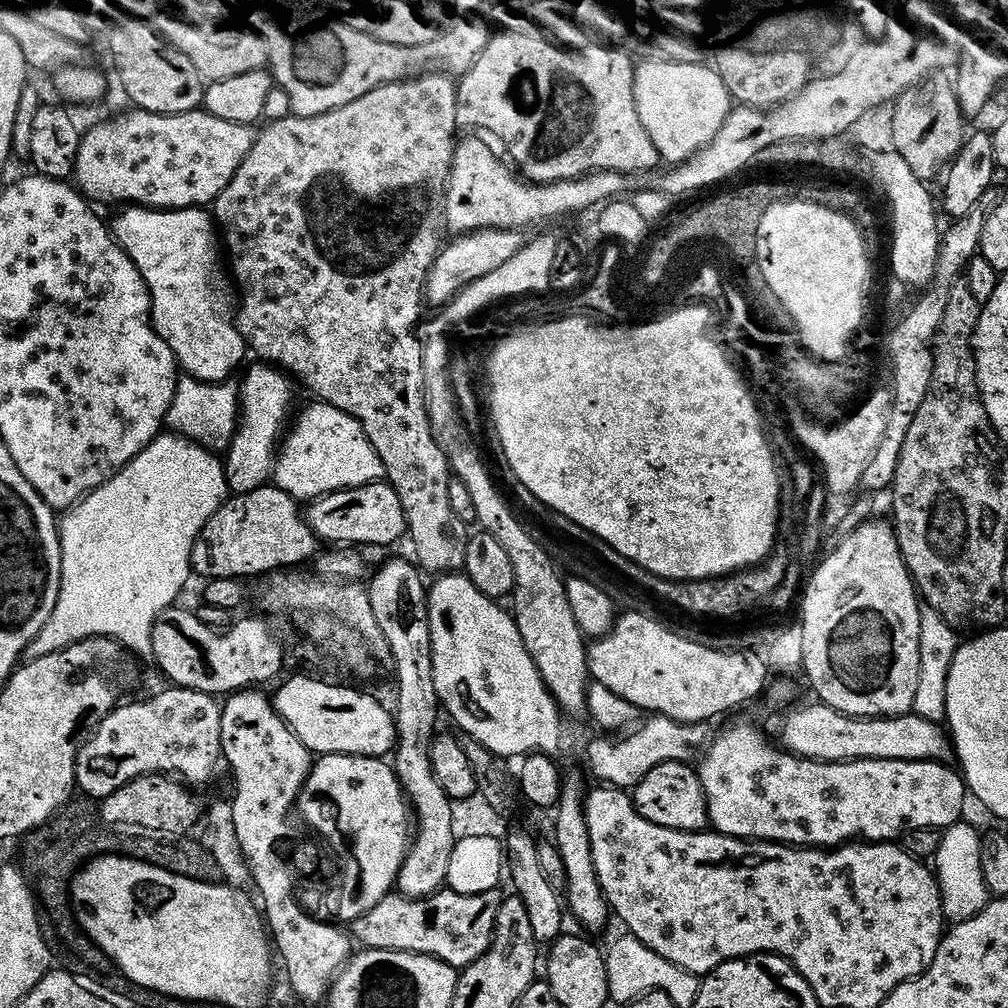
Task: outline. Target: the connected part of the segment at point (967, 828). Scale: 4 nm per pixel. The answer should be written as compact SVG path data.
M957 822L943 829L934 857L934 875L940 883L940 901L945 921L955 922L970 918L984 909L990 899L988 887L982 878L980 837L978 829L965 822Z

